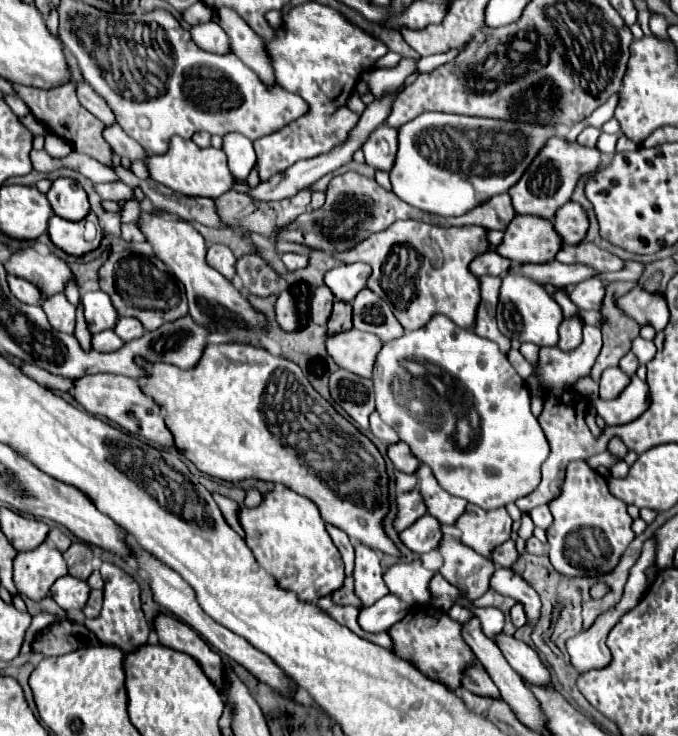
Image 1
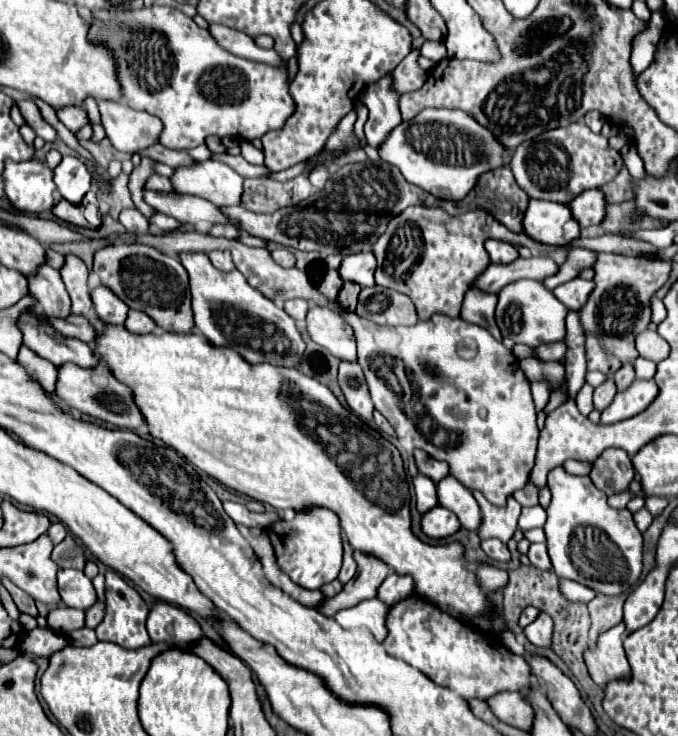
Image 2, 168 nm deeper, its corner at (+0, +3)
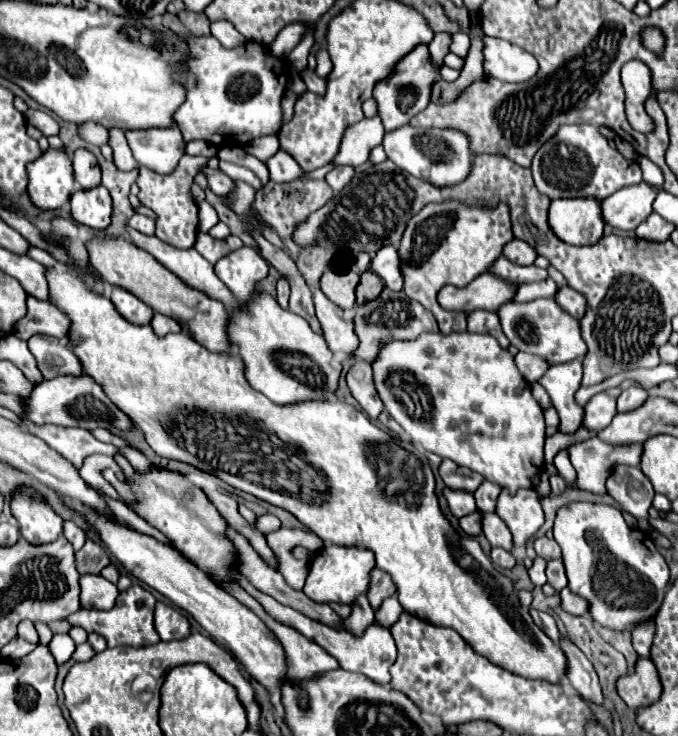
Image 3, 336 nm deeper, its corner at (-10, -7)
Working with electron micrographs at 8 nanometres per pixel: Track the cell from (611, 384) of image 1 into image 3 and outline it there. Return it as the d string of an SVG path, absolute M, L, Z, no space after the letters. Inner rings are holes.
M598 393L584 405L582 427L590 431L602 431L604 427L610 425L614 415L616 415L616 399L606 393Z

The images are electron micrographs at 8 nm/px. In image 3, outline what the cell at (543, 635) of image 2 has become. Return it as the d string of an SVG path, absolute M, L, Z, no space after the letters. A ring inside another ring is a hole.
M564 639L560 647L568 657L568 681L572 683L572 687L582 695L582 699L594 705L604 705L604 695L598 683L598 675L592 663L586 659L586 655L568 639Z

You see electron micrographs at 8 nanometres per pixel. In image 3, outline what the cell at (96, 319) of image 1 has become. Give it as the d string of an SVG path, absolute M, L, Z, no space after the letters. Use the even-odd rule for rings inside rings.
M112 287L110 299L116 305L116 309L120 311L120 315L124 315L128 321L132 321L136 325L148 325L152 321L152 315L154 315L152 307L148 307L146 303L136 299L136 295L132 295L130 291L126 291L122 287Z

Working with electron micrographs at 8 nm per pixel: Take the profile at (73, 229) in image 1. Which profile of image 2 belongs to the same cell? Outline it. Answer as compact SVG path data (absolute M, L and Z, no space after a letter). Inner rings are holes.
M60 199L60 201L54 205L52 213L54 213L60 221L66 221L66 223L70 223L70 225L88 227L88 221L86 221L84 215L82 215L82 205L72 205L72 203Z

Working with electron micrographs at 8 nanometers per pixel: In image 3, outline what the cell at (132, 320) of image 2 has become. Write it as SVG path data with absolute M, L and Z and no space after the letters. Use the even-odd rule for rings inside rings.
M160 313L154 315L154 319L152 319L150 325L152 325L152 329L154 329L156 335L166 335L166 333L178 333L178 331L182 331L182 327L180 327L180 323L176 323L176 319L172 319L168 315L160 315Z

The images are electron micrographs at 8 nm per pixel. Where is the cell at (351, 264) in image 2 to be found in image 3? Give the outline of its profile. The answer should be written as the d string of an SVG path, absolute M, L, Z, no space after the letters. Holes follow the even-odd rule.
M382 247L374 259L370 269L382 277L386 289L392 291L402 291L404 287L404 277L400 275L400 255L396 247Z

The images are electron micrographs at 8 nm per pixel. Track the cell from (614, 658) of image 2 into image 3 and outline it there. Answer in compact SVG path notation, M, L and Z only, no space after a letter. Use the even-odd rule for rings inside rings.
M638 659L636 671L618 679L618 693L630 709L640 709L660 699L660 677L650 659Z

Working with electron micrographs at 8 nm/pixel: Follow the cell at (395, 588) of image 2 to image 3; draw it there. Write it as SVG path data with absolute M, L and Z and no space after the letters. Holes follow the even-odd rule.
M390 597L390 599L384 599L384 603L380 605L380 609L378 609L378 613L376 613L376 623L380 623L382 627L392 627L394 623L396 623L396 619L400 617L400 613L402 613L404 609L402 609L402 605L398 603L398 599L396 597Z

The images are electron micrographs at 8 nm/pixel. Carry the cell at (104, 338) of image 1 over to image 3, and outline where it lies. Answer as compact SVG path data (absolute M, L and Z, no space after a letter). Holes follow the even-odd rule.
M32 295L26 299L26 315L16 323L14 335L28 341L36 333L46 333L58 339L68 337L68 317L48 301L40 301Z

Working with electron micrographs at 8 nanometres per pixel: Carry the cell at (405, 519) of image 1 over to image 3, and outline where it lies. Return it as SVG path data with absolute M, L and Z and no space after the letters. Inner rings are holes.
M446 489L444 495L446 495L446 499L448 499L450 511L452 511L456 517L470 515L470 513L474 513L474 511L478 509L478 507L476 507L476 501L474 501L474 495L468 493L468 491L452 491L452 489Z

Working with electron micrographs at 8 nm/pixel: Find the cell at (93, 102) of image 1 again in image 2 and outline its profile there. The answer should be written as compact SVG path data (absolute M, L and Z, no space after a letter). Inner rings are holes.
M96 101L102 117L102 127L106 129L108 139L118 151L136 153L158 143L158 133L162 131L162 123L144 113L134 111L124 103L116 101Z

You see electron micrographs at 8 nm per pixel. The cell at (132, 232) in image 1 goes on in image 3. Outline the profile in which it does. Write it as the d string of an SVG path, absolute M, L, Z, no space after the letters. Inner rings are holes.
M136 213L128 223L130 223L134 229L138 229L140 233L144 233L144 235L152 235L152 233L154 233L154 221L152 221L150 217L146 217L146 215Z

